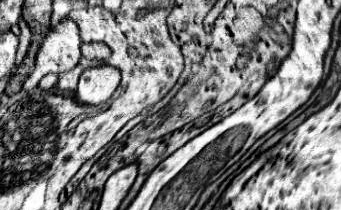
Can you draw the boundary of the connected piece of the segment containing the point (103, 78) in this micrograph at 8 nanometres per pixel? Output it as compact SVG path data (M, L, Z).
M102 63L102 65L86 69L80 75L76 99L80 99L82 103L88 103L88 105L96 105L96 103L110 99L118 85L120 85L118 67Z

